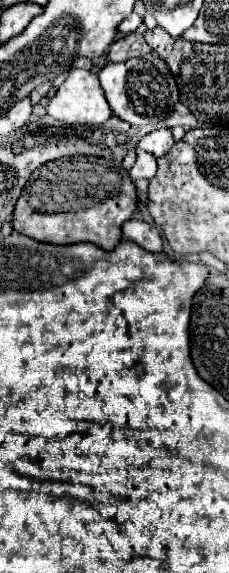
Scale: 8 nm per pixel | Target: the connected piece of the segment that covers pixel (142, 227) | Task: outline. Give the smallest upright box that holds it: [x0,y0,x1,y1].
[122,218,162,254]

